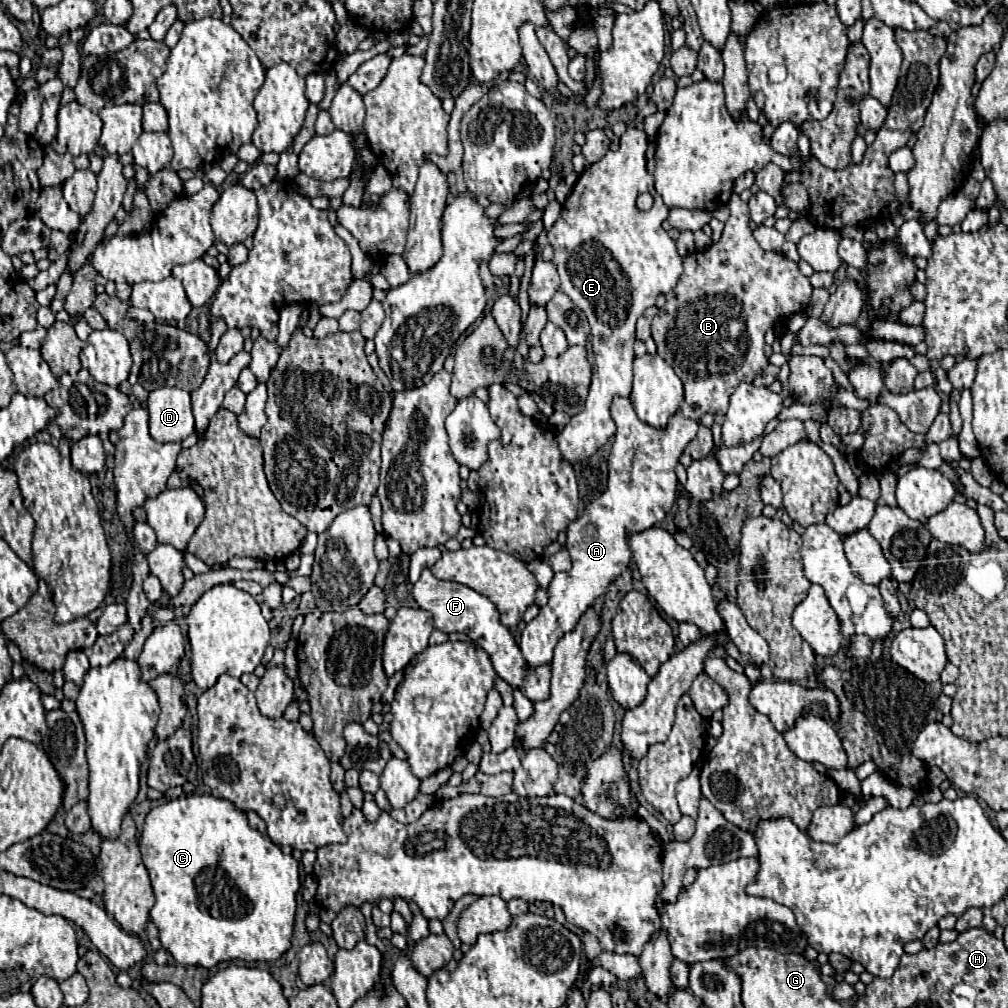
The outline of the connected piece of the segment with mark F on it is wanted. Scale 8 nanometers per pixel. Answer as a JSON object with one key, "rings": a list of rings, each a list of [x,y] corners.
{"rings":[[[423,568],[419,582],[413,586],[413,598],[419,604],[419,608],[427,610],[433,614],[433,622],[435,628],[451,634],[451,632],[463,632],[467,634],[473,642],[479,642],[481,648],[485,652],[489,652],[493,668],[497,672],[497,676],[501,676],[505,682],[509,682],[513,688],[521,688],[521,692],[525,692],[525,696],[531,702],[539,702],[539,700],[547,700],[549,698],[549,680],[551,680],[551,666],[543,664],[541,668],[529,668],[521,656],[521,648],[515,642],[513,634],[509,632],[507,626],[501,624],[499,620],[499,612],[497,606],[477,594],[475,590],[457,584],[457,582],[443,582],[437,580],[429,568]]]}

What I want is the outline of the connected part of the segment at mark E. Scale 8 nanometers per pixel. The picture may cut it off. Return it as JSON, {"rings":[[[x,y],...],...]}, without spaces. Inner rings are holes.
{"rings":[[[641,114],[631,118],[627,132],[621,136],[619,150],[609,150],[599,162],[585,168],[549,230],[549,244],[555,250],[553,264],[561,276],[559,290],[585,312],[591,326],[593,350],[589,364],[593,380],[589,396],[581,414],[573,416],[559,434],[559,450],[571,464],[593,456],[615,434],[609,408],[615,396],[631,394],[635,322],[643,316],[645,308],[655,306],[659,294],[675,288],[683,272],[675,240],[661,226],[669,216],[669,208],[665,208],[665,202],[655,192],[653,176],[645,168],[647,134],[641,122]],[[645,192],[653,196],[653,208],[639,212],[635,200]],[[603,254],[611,256],[613,268],[609,268],[611,262]]]}

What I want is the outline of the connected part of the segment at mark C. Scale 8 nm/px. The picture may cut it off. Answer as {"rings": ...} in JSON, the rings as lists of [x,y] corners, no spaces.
{"rings":[[[203,794],[169,800],[153,808],[143,824],[139,850],[157,900],[151,908],[151,920],[159,928],[163,948],[179,964],[213,968],[229,960],[273,962],[291,948],[297,892],[301,888],[299,862],[283,854],[269,836],[251,828],[247,814],[233,802]]]}

